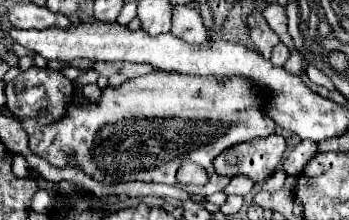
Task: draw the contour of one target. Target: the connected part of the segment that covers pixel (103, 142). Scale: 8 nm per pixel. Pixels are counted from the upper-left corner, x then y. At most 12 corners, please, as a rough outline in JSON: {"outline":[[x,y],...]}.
{"outline":[[150,73],[22,121],[32,153],[102,183],[176,185],[276,131],[250,81]]}

